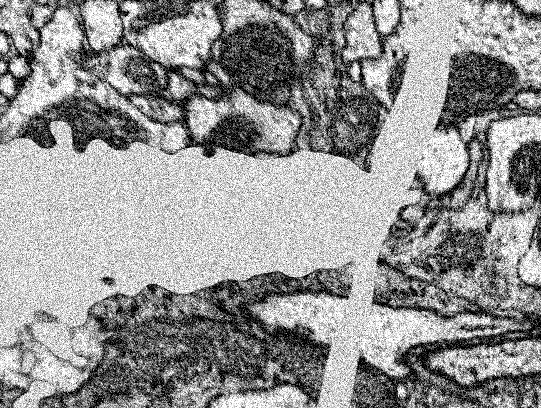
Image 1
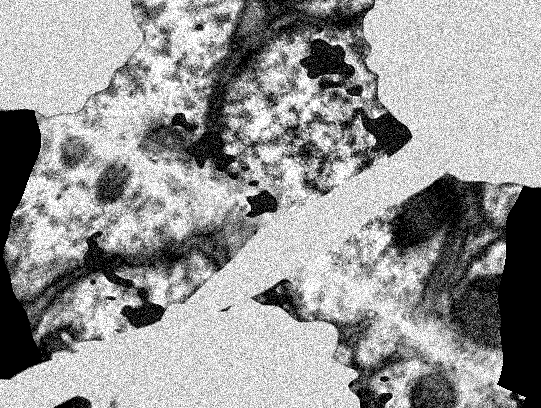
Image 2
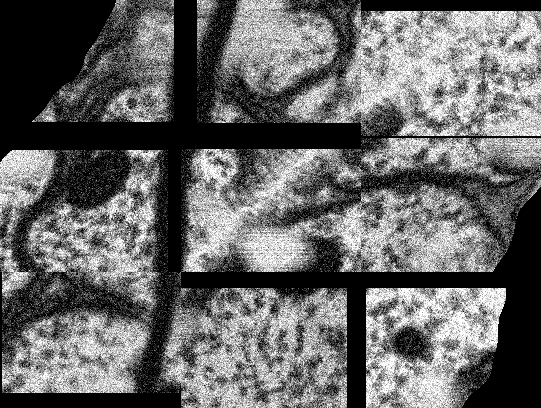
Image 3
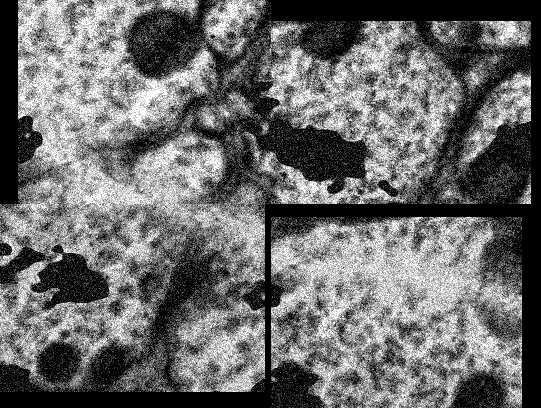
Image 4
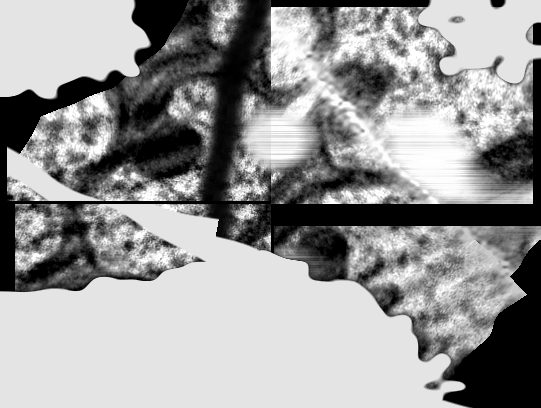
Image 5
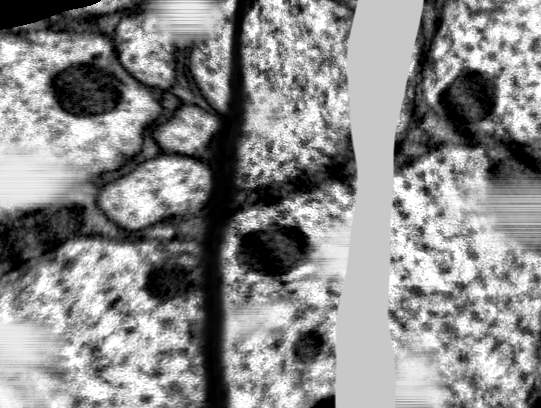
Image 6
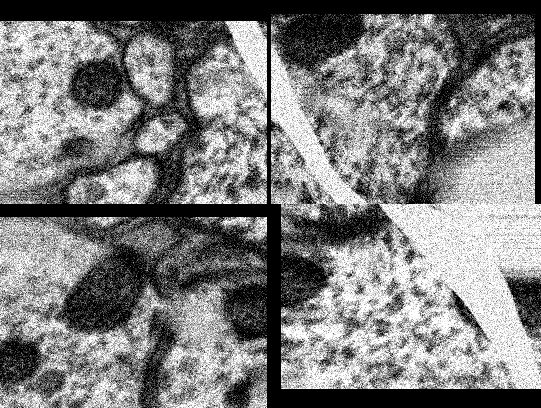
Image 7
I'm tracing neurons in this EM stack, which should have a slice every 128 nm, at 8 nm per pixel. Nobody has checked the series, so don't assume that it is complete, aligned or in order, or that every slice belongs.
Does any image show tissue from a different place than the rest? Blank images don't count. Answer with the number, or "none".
1

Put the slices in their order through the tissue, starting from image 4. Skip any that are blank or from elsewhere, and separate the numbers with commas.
4, 6, 3, 5, 7, 2

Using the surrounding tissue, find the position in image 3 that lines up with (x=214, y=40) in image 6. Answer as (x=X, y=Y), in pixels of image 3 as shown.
(x=138, y=107)

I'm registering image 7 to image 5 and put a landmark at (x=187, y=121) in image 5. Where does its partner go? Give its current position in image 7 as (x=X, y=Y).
(x=281, y=31)

